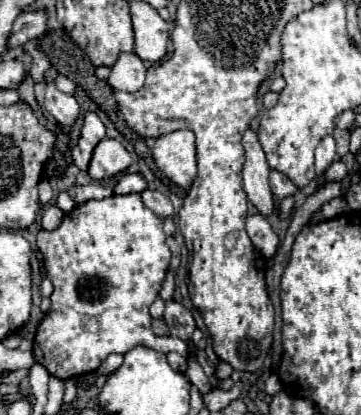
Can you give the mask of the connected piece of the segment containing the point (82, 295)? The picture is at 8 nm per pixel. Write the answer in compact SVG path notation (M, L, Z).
M138 193L112 195L108 199L76 205L70 213L64 215L56 229L40 229L36 235L36 245L44 257L46 277L52 281L54 291L50 295L50 311L42 317L34 337L32 353L36 363L46 367L52 377L66 381L82 373L92 373L110 353L124 355L136 345L146 345L162 353L178 351L180 355L186 355L188 345L182 339L158 337L150 329L152 317L148 307L158 297L170 265L170 249L164 241L166 235L162 231L162 219L142 203Z

